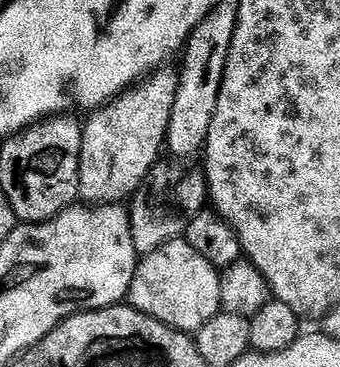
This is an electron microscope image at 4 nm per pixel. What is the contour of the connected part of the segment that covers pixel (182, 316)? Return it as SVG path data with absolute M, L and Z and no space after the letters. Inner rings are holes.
M179 237L143 258L140 272L130 285L127 302L131 308L148 314L175 332L196 335L223 310L222 283L219 268L200 255L185 238Z

